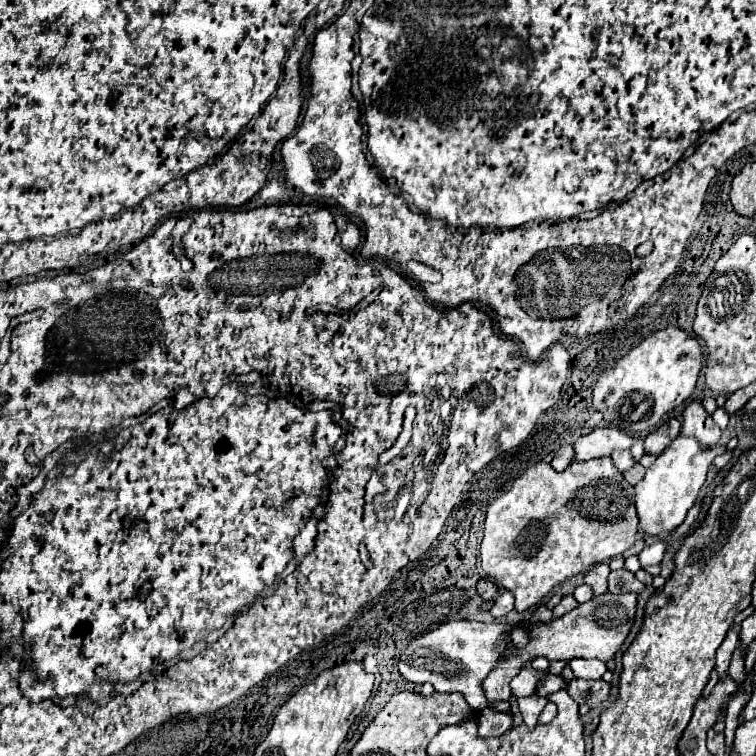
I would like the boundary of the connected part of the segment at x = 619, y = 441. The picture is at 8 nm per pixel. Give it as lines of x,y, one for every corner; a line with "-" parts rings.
615,426
595,428
593,432
577,438
577,442
573,444
575,448
573,462
609,456
611,448
631,448
631,446
633,446
633,438

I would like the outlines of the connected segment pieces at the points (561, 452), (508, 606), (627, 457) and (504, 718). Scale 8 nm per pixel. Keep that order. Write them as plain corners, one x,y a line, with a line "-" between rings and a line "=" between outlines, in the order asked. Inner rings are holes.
561,446
561,448
555,452
555,456
553,456
553,460
551,460
551,466
553,466
557,472
563,472
563,470
569,466
569,462
571,462
571,452
573,452
571,446
=
505,590
503,594
497,596
497,600
495,600
495,604
493,604
493,608
489,612
491,612
493,618
501,618
511,610
513,610
513,596
509,596
509,592
=
613,450
613,462
615,462
615,466
621,470
621,472
625,472
625,470
629,470
633,464
635,464
635,458
631,456
631,452
629,450
=
485,708
479,712
479,736
481,738
493,738
501,736
507,730
513,728
513,712
499,712
495,708

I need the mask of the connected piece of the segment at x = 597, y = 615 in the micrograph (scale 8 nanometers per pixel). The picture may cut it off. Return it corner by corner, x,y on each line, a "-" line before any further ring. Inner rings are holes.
605,592
601,596
593,596
589,602
579,604
575,610
567,612
561,618
553,618
551,622
537,624
529,632
529,644
523,648
515,648
513,642
505,648
505,658
491,670
491,676
483,680
483,690
487,696
487,702
497,700
511,700
509,682
513,676
521,672
521,668
527,662
533,662
535,658
543,656
549,662
553,660
573,660
573,658
597,658
597,660
611,660
617,652
617,648
627,638
633,618
635,618
635,606
637,596
635,594
611,594

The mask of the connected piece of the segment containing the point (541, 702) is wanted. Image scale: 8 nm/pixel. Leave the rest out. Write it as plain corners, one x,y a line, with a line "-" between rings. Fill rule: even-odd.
535,693
529,697
517,698
516,701
518,703
523,722
529,730
533,730
536,726
538,716
548,703
548,699

